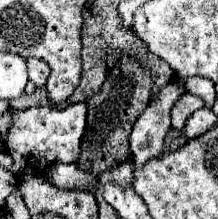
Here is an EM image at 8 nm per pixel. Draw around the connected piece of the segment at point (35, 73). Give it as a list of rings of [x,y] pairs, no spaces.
[[[27,59],[27,69],[29,69],[29,81],[35,87],[43,87],[49,77],[49,67],[41,59]]]

